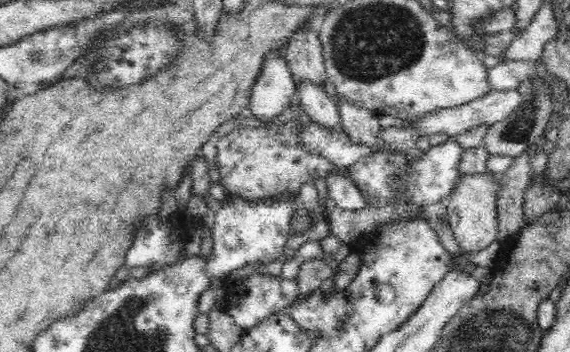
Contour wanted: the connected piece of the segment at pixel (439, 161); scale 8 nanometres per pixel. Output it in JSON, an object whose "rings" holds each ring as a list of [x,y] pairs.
{"rings":[[[451,136],[442,145],[431,147],[427,153],[422,154],[417,161],[413,161],[411,169],[407,169],[405,177],[397,177],[399,188],[404,191],[402,201],[419,205],[435,205],[449,197],[453,187],[458,183],[460,172],[459,163],[465,150],[457,142],[457,137]]]}

